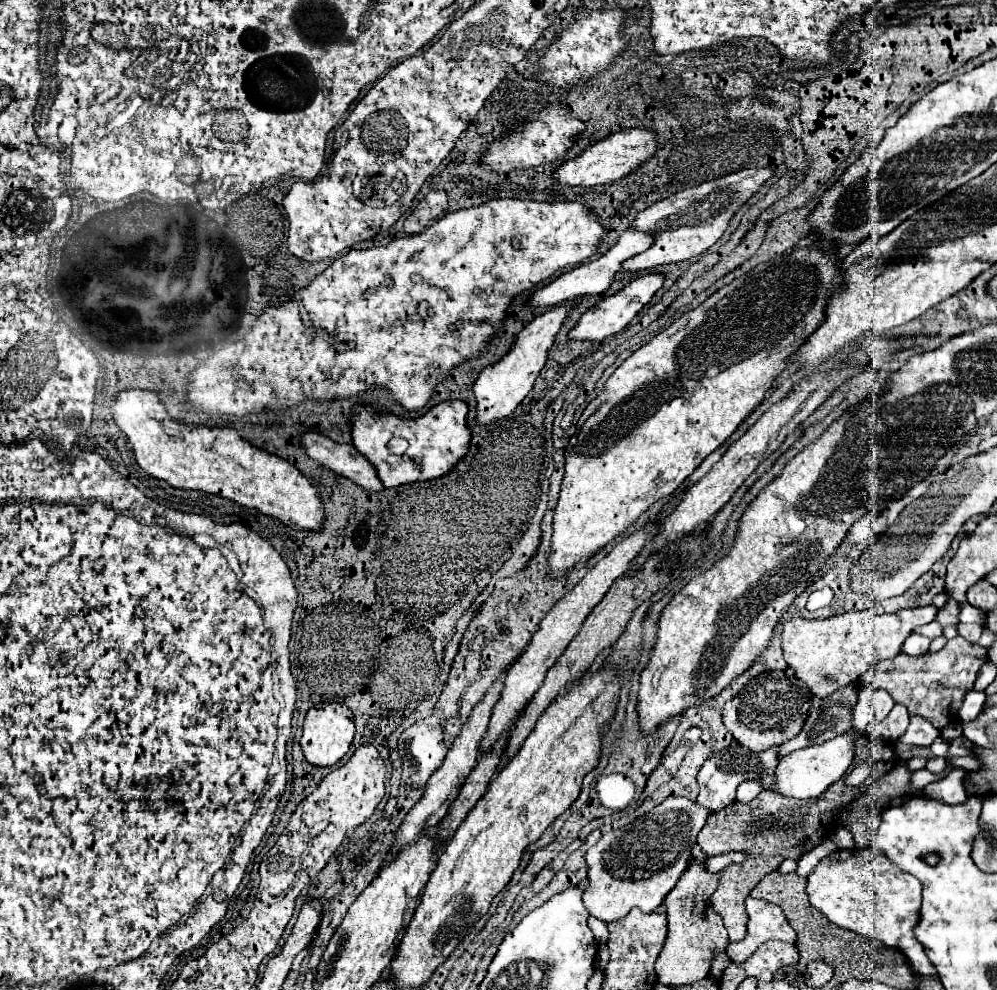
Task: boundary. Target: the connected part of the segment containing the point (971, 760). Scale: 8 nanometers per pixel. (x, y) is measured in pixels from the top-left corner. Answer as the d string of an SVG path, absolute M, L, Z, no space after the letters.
M975 755L953 759L953 763L955 763L955 767L963 767L963 769L967 769L967 771L979 771L979 769L981 769L981 761L979 761Z

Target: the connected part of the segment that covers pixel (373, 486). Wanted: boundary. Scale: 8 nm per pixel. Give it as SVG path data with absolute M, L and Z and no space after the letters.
M307 431L301 435L301 445L311 459L323 467L333 469L335 473L351 479L365 491L383 491L383 483L377 477L377 469L361 455L353 445L339 445L325 435Z

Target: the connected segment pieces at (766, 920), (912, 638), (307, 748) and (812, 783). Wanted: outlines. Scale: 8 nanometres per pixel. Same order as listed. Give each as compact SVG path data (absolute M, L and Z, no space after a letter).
M749 897L745 903L749 915L747 935L739 943L729 943L727 955L731 957L731 961L741 963L743 959L749 959L749 955L769 939L795 943L795 931L791 929L781 907L753 897Z
M913 633L913 635L909 635L909 639L903 643L903 653L907 653L907 655L923 655L923 653L929 651L929 643L931 643L931 639Z
M321 703L321 705L309 709L305 723L303 723L303 735L299 741L305 761L315 767L335 765L349 751L349 747L353 743L353 733L355 733L353 713L343 703Z
M853 717L851 733L837 735L831 741L825 741L825 743L813 745L813 747L805 747L805 749L799 749L795 753L783 757L775 767L775 781L769 787L769 791L775 791L783 797L795 797L795 799L811 799L811 797L821 795L833 781L841 779L847 773L847 769L851 767L851 759L853 759L853 743L859 735L863 735L870 722L872 722L871 719L859 721L857 717Z

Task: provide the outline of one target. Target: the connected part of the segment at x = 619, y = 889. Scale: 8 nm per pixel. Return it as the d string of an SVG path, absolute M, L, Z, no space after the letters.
M669 797L661 805L657 805L653 811L635 819L633 823L603 835L599 839L599 843L587 851L587 881L589 881L589 885L583 893L585 909L593 917L597 917L605 923L625 917L633 907L653 913L663 903L667 893L677 885L679 877L683 875L685 867L689 865L691 849L697 843L697 833L703 829L709 813L711 813L709 809L697 805L695 801L689 801L687 797Z

